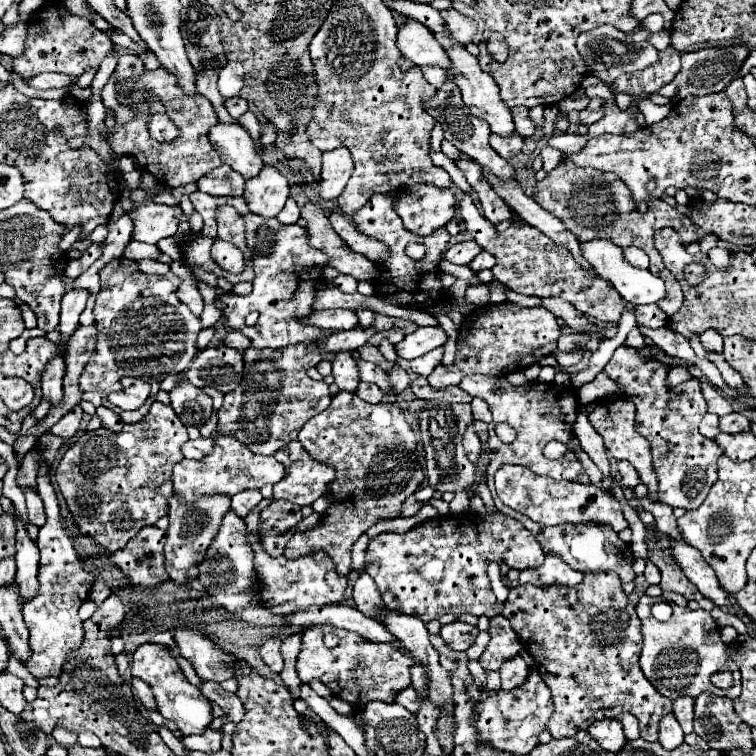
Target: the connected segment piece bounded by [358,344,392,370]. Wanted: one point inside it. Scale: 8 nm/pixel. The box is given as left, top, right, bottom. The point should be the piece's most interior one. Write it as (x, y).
(368, 352)

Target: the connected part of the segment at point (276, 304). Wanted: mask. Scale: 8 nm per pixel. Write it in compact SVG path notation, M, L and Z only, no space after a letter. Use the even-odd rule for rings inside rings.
M194 192L194 194L190 194L190 200L192 200L196 212L200 212L202 218L204 218L202 234L214 238L212 260L218 262L218 266L222 270L228 270L228 272L242 272L246 268L246 264L244 264L244 256L242 256L240 248L236 248L232 242L218 240L215 214L218 206L222 206L222 204L242 208L242 216L244 216L244 222L246 222L248 248L254 254L256 278L252 282L252 286L254 286L252 294L248 294L248 296L220 294L216 298L216 306L224 310L228 326L244 332L252 340L252 346L258 346L258 348L278 350L278 348L298 344L298 342L316 344L324 332L320 328L306 326L306 324L298 322L298 318L310 314L310 304L314 302L314 290L316 290L318 282L322 282L322 268L326 266L328 256L320 250L314 250L308 244L306 230L298 224L284 226L276 218L262 218L258 214L250 214L246 210L248 206L246 206L242 196L240 198L218 198L218 196L210 196L210 194L204 194L204 192ZM252 310L260 312L260 316L258 316L258 322L252 328L248 328L244 318Z

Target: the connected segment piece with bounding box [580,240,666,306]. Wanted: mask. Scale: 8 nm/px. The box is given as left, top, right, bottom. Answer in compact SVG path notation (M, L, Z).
M590 240L590 242L580 242L580 250L582 250L582 256L588 260L588 264L596 270L596 274L604 280L608 280L616 290L618 294L630 302L630 304L654 304L658 302L660 298L666 296L666 290L664 290L664 280L654 276L650 270L640 270L640 268L634 268L626 262L624 258L624 250L620 246L616 246L614 242L610 240Z

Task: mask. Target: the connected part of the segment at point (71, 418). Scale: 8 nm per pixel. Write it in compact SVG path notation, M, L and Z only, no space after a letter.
M74 406L64 418L60 418L54 426L52 426L52 434L68 440L72 438L78 430L80 430L80 420L82 420L82 408L80 406Z

